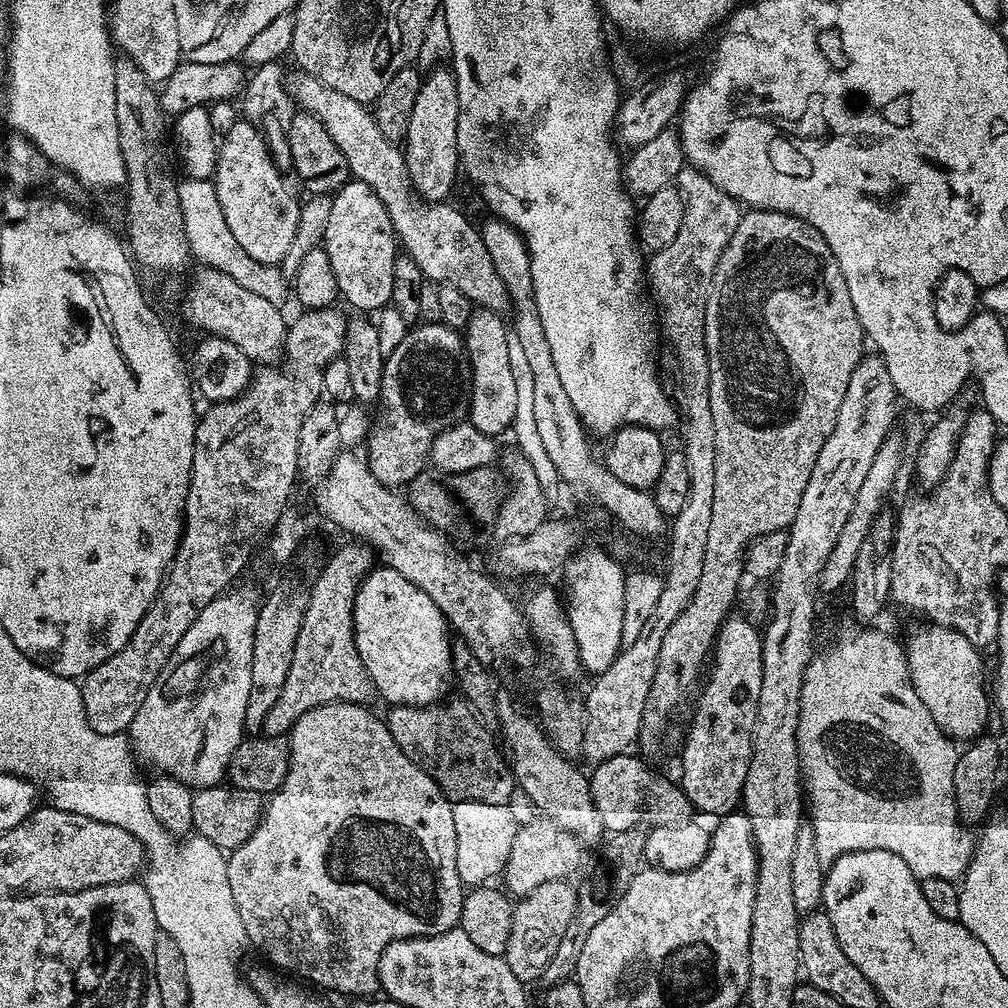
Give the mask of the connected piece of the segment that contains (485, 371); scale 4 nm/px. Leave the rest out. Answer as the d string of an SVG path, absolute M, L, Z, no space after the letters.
M488 309L473 311L464 329L468 360L471 363L472 386L469 400L469 423L484 435L496 438L512 425L517 409L518 394L515 389L514 374L511 373L508 326L499 313Z

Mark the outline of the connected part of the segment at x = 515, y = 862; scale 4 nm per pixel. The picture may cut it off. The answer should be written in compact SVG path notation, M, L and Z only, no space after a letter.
M535 818L519 825L516 829L514 846L510 850L510 858L504 866L502 873L503 887L513 897L529 896L544 882L555 880L568 880L571 872L580 864L580 851L582 845L570 833L562 830L553 820Z

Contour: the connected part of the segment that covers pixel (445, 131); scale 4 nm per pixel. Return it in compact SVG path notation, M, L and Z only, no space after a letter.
M436 66L421 79L418 99L410 113L410 130L406 130L402 151L412 189L422 200L438 204L449 199L461 171L458 154L458 86L451 67Z

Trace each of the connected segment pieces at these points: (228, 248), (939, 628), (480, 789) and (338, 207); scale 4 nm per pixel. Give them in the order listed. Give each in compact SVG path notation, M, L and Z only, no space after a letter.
M185 179L179 183L179 202L182 203L183 224L186 226L186 236L189 251L193 257L200 259L203 265L209 268L222 270L223 273L230 274L234 282L243 286L252 294L259 294L268 302L276 305L283 305L283 301L290 296L290 284L287 277L282 272L279 265L264 264L257 259L251 258L250 254L239 245L238 240L230 231L230 226L226 223L226 218L222 212L222 206L218 201L216 185L212 180L189 180Z
M932 622L924 627L928 628L918 629L908 644L906 640L908 677L918 698L922 698L922 706L930 710L930 718L938 722L942 731L957 741L971 741L987 729L984 727L988 724L988 708L990 712L990 692L984 689L981 649L962 638L951 626Z
M455 698L449 704L444 704L445 702L437 702L435 704L398 704L392 707L389 707L387 710L388 716L386 715L386 723L390 734L394 738L394 742L398 742L398 746L403 750L409 758L416 761L420 765L420 768L423 772L428 772L430 778L434 778L434 782L443 790L444 795L448 797L449 800L455 802L457 800L473 800L474 802L490 802L491 804L506 804L509 803L513 798L512 792L517 791L516 779L512 777L512 770L509 764L509 761L506 759L505 753L501 751L498 747L496 749L496 744L492 741L493 733L488 727L485 726L483 720L472 711L469 705L465 704L463 699Z
M355 178L349 179L348 183L332 196L332 204L322 247L330 258L330 266L334 269L334 278L338 282L342 300L353 304L361 313L372 314L368 312L382 307L383 304L387 305L392 298L394 262L398 255L398 241L396 232L392 229L390 214L386 214L386 206L382 206L378 194L374 194L374 190L370 190L370 186L366 186Z

